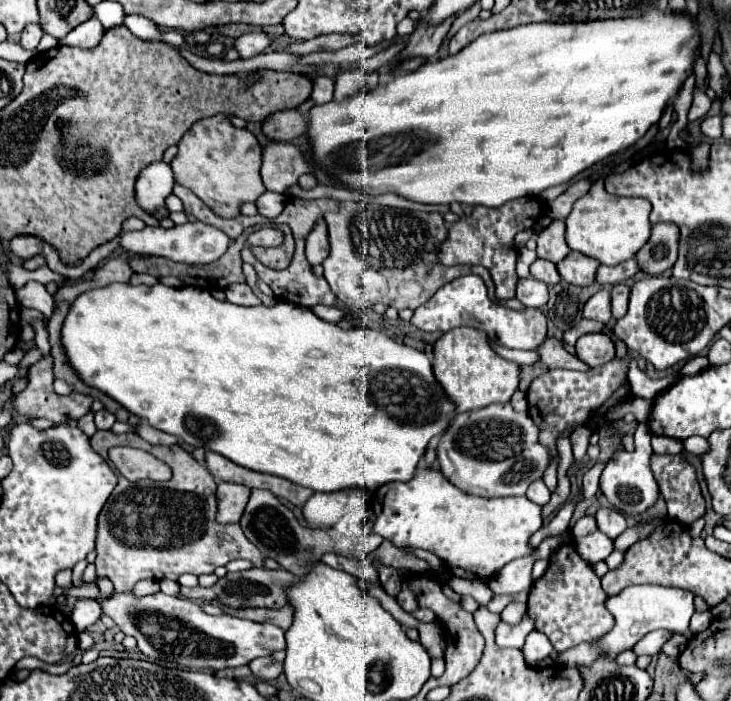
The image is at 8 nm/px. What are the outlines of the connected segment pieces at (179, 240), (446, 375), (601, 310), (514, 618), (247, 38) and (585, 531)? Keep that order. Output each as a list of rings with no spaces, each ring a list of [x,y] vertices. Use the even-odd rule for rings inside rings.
[[[186,222],[182,226],[174,226],[170,230],[164,230],[158,234],[158,226],[150,228],[146,226],[140,232],[124,232],[120,238],[120,246],[128,252],[134,254],[146,254],[146,256],[162,256],[162,258],[170,258],[174,262],[186,262],[186,264],[208,264],[214,262],[216,258],[220,258],[228,246],[230,246],[230,238],[204,222]]]
[[[460,326],[444,332],[434,342],[434,374],[444,386],[458,412],[476,410],[492,402],[510,402],[512,394],[518,390],[520,366],[516,362],[504,360],[490,348],[490,340],[484,330]]]
[[[600,290],[598,294],[594,294],[588,300],[586,306],[584,306],[584,318],[608,324],[610,318],[612,318],[612,314],[610,314],[610,292]]]
[[[512,602],[512,604],[508,604],[508,606],[504,608],[502,620],[508,622],[508,624],[514,624],[514,622],[518,622],[518,620],[522,618],[524,612],[526,612],[526,604],[522,604],[522,602]]]
[[[250,32],[236,40],[236,50],[240,52],[240,58],[252,58],[262,54],[272,44],[272,38],[264,32]]]
[[[592,516],[580,518],[580,520],[574,524],[574,528],[572,528],[572,534],[574,534],[574,536],[588,536],[588,534],[592,534],[592,532],[596,532],[596,520],[594,520]]]

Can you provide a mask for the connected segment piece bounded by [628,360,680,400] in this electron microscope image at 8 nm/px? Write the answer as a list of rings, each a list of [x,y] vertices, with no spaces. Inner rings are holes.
[[[630,360],[630,366],[628,370],[628,380],[630,380],[630,386],[632,386],[632,394],[638,396],[638,398],[648,398],[652,400],[660,390],[666,390],[666,386],[670,386],[676,378],[678,378],[680,372],[672,372],[664,378],[648,378],[640,368],[638,368],[638,362],[636,360]]]

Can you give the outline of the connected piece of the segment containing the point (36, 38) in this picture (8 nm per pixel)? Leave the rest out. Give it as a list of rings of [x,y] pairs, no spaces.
[[[32,24],[32,26],[26,26],[24,32],[22,32],[22,38],[20,38],[20,46],[26,48],[26,50],[34,50],[42,38],[42,28],[38,24]]]

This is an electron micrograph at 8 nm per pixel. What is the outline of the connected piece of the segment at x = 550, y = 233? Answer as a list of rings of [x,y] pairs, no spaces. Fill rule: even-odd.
[[[554,220],[546,230],[538,234],[538,248],[540,258],[546,258],[550,262],[560,262],[568,252],[568,244],[564,240],[564,220]]]

